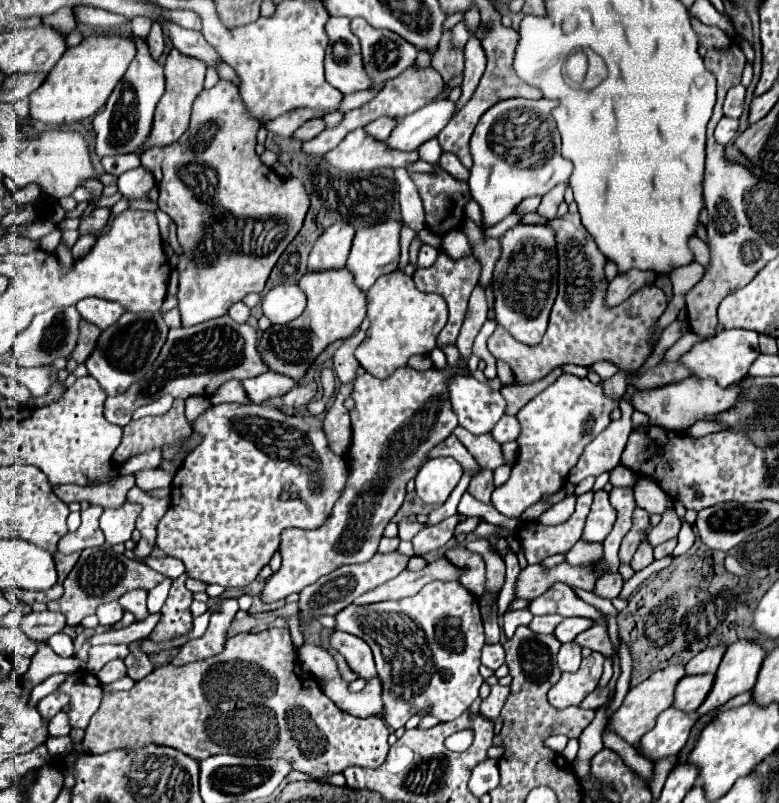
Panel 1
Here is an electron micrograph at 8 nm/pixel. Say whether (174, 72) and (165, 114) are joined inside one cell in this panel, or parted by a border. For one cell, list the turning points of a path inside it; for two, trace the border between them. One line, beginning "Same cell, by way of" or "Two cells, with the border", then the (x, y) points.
Same cell, by way of (175, 94)

